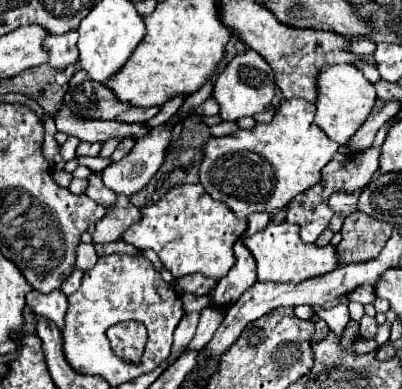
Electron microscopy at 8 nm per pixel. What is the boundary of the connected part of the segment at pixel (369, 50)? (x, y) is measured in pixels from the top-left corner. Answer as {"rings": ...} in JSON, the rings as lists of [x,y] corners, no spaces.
{"rings":[[[368,38],[352,39],[348,47],[348,51],[352,51],[357,55],[373,54],[377,44]]]}

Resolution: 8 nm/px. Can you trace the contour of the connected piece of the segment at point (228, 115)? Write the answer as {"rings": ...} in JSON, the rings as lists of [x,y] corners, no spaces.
{"rings":[[[252,49],[244,51],[242,55],[236,55],[218,75],[214,85],[214,97],[220,105],[220,117],[224,121],[238,121],[242,117],[266,111],[272,105],[274,91],[276,91],[276,83],[274,83],[272,67],[264,61],[264,57],[260,57]]]}

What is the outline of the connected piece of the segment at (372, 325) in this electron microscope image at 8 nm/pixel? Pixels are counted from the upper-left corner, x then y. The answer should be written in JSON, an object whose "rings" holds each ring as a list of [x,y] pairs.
{"rings":[[[364,315],[360,320],[359,325],[360,325],[359,330],[361,337],[367,339],[372,339],[375,337],[378,329],[378,324],[374,317]]]}

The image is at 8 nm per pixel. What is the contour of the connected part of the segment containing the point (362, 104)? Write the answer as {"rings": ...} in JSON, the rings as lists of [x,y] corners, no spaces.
{"rings":[[[332,65],[318,77],[318,101],[316,101],[316,123],[324,133],[338,145],[346,145],[350,137],[364,125],[376,105],[376,89],[354,65]]]}

